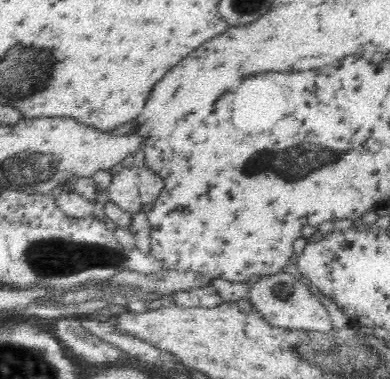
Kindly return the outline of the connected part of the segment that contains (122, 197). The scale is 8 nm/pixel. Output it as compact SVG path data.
M143 166L136 169L124 168L122 171L114 174L107 191L107 200L112 201L116 206L126 212L135 213L142 210L142 206L150 204L160 194L164 188L165 182L161 176L148 166Z

